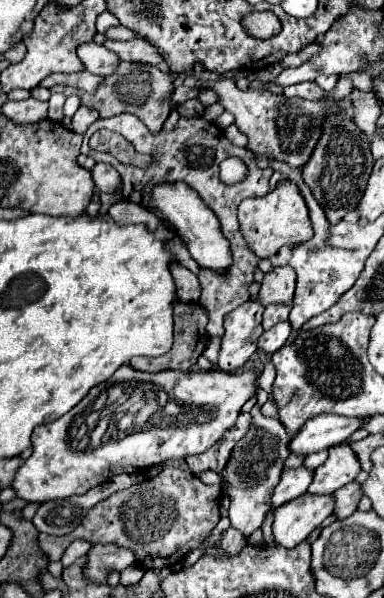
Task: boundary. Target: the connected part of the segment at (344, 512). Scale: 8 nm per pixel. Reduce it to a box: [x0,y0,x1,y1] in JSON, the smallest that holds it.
[334,483,362,519]

